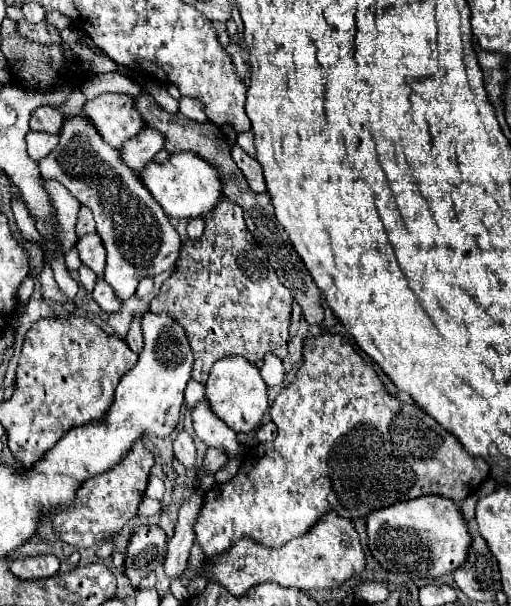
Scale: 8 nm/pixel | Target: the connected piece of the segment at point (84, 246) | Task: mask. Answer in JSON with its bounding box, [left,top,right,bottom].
[76,233,106,279]

